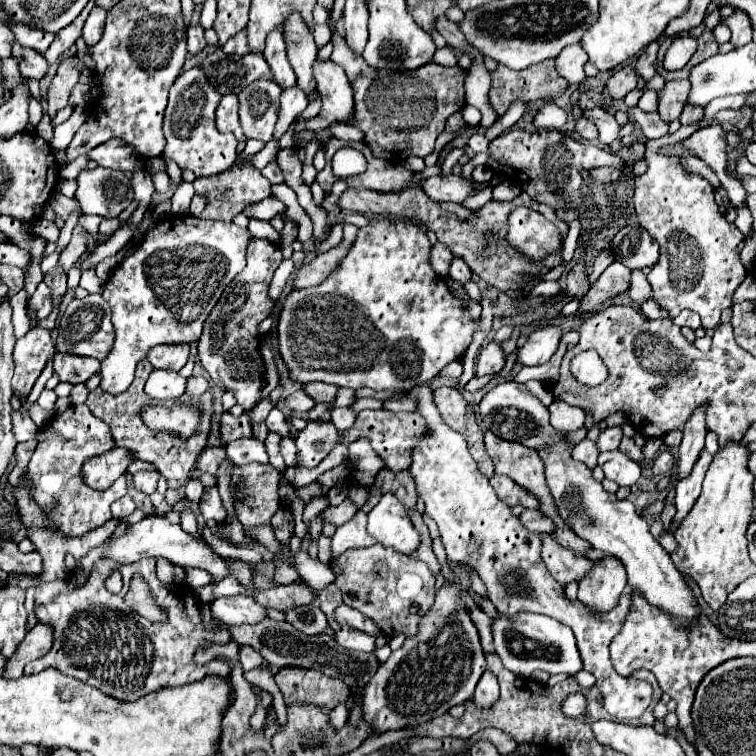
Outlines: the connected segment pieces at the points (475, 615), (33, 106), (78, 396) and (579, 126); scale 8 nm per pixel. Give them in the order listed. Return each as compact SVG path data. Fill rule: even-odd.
M463 594L463 602L467 604L467 608L469 608L469 612L471 612L471 620L475 622L475 626L477 626L477 630L479 630L483 650L485 650L485 652L493 652L493 650L495 650L495 648L493 648L493 630L491 630L493 620L491 620L483 610L479 610L479 608L473 604L473 600L471 600L469 594Z
M31 95L29 102L29 123L33 126L37 126L40 122L43 112L41 104Z
M75 384L69 396L69 398L71 398L71 404L83 404L83 402L87 400L87 394L89 394L89 390L87 390L87 386L85 386L85 384Z
M582 115L579 117L575 129L579 136L585 141L594 141L598 138L596 126L590 120L583 118Z

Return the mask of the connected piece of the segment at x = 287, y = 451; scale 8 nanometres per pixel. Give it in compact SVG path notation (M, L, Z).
M290 437L281 439L280 452L285 458L285 464L291 468L291 466L297 466L297 449L294 444L294 440Z

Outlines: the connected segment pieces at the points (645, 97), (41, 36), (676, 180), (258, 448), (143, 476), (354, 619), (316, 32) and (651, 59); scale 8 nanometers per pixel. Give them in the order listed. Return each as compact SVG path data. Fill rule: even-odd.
M645 90L637 104L643 112L655 112L658 109L658 95L655 90Z
M13 24L13 34L15 34L15 40L21 44L21 46L27 46L27 48L33 48L37 52L45 52L49 48L49 44L53 42L53 34L51 32L45 32L45 30L37 30L37 28L31 28L31 26L25 26L25 24Z
M647 144L647 172L633 180L633 204L639 224L661 246L661 258L647 276L653 288L653 300L675 318L681 310L693 310L701 316L703 328L719 326L721 312L731 308L731 298L745 280L745 266L739 258L739 242L743 234L719 214L713 198L713 186L699 174L689 172L679 158L655 152Z
M241 438L241 440L227 442L225 450L234 465L241 466L251 462L267 464L269 462L263 442L257 442L255 438Z
M137 472L133 474L133 488L143 494L151 494L157 488L159 474L157 472Z
M341 604L341 606L335 608L335 622L337 624L353 626L353 628L357 628L361 632L371 634L371 636L379 636L381 634L381 630L375 626L375 622L371 622L371 618L363 616L361 612L357 612L355 608L349 608L345 604Z
M327 24L315 26L315 28L313 28L313 36L315 36L315 44L321 48L321 46L325 46L325 44L331 40L331 30L329 30Z
M651 42L645 52L639 56L635 70L643 80L651 80L655 76L655 60L657 60L657 50L659 50L659 42Z

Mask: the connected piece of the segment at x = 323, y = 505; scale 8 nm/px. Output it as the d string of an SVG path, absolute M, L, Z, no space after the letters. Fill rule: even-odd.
M326 496L314 498L304 509L303 522L307 526L307 533L309 533L309 522L311 517L319 515L330 505L329 499Z

